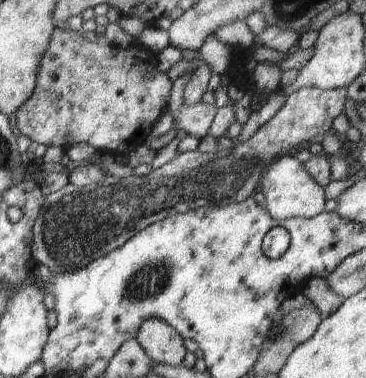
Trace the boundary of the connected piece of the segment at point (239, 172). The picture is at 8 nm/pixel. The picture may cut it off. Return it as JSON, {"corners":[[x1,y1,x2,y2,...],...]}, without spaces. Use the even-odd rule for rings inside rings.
{"corners":[[302,87,287,96,285,104,267,123,245,143,233,145,220,152,203,153,199,150,178,153,171,161,144,176,105,178,85,187,75,187,69,182,65,187,45,196,33,226,31,244,35,266,44,265,51,273,73,273,81,267,87,267,91,261,105,257,119,247,123,247,133,235,145,227,170,215,185,213,199,207,219,207,226,203,242,202,259,190,259,181,264,168,283,151,297,150,303,143,310,143,317,135,326,135,332,131,333,120,345,109,347,88,325,90,319,87]]}

